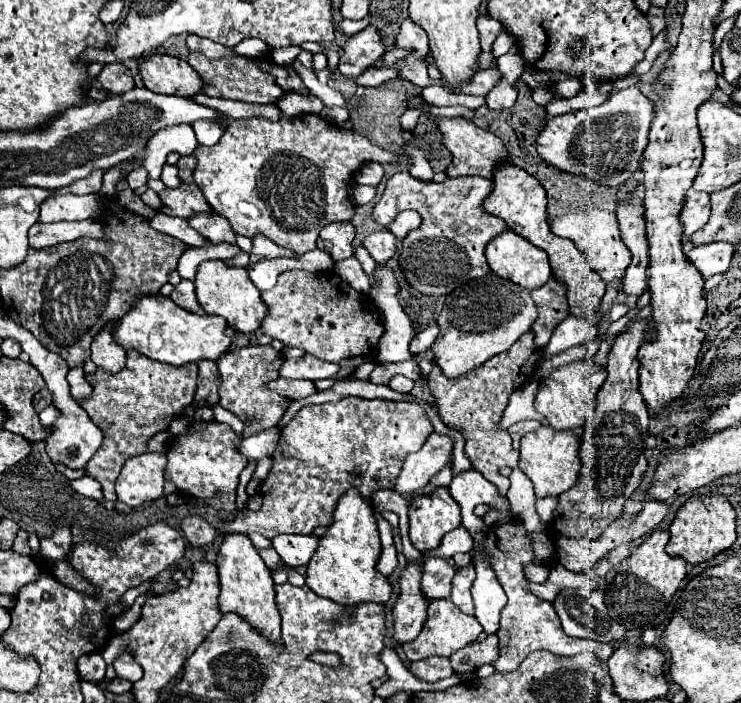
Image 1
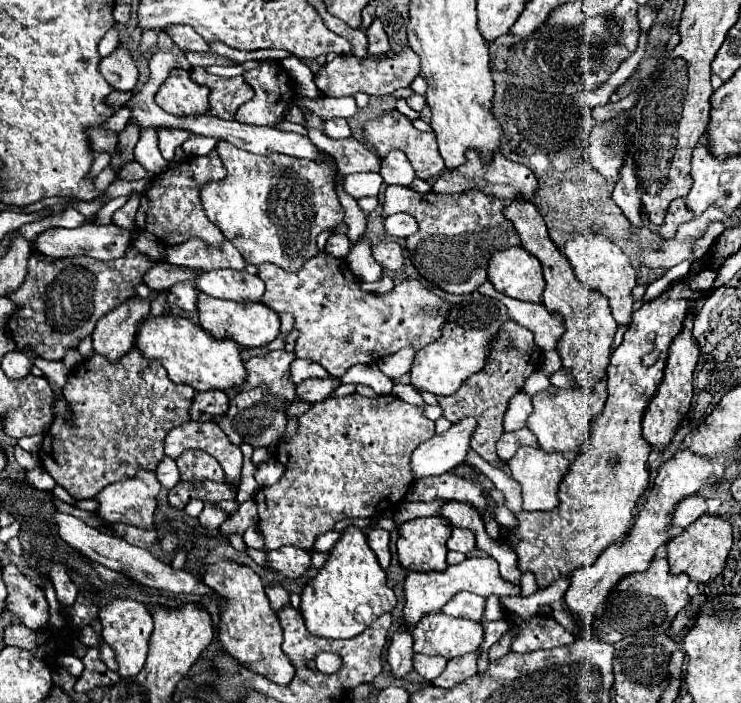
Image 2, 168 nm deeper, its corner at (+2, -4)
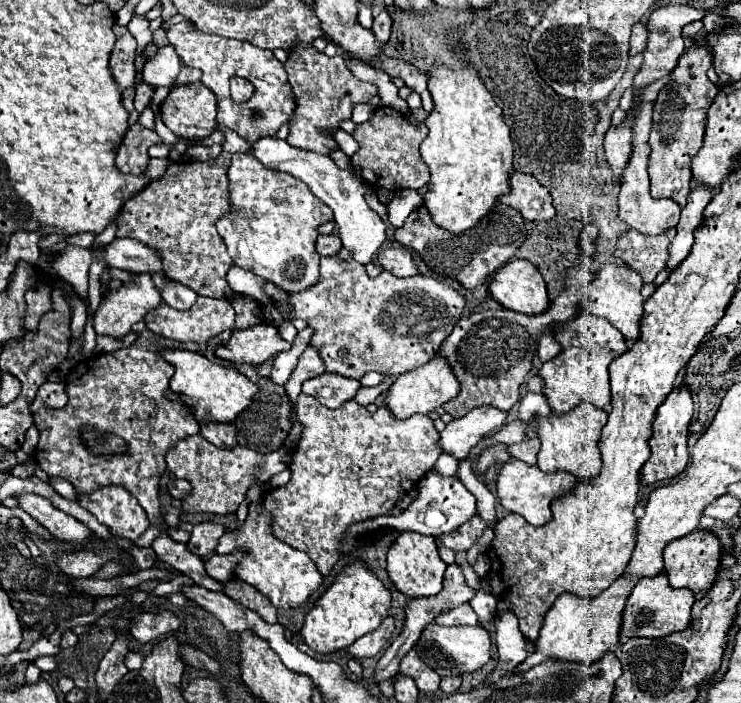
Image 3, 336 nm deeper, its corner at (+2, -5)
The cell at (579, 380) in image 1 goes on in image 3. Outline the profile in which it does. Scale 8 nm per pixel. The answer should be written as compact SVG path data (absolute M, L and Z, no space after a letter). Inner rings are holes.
M580 403L566 415L548 415L544 419L538 419L536 431L538 439L542 441L540 453L538 453L538 469L544 473L556 473L556 471L566 471L578 477L580 481L590 481L598 477L602 459L600 459L600 449L598 441L602 435L602 427L606 425L606 411L598 411L594 405Z

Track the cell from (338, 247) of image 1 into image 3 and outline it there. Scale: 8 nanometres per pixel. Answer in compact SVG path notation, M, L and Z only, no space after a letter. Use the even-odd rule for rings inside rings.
M318 235L318 239L316 239L316 251L322 257L328 257L328 255L338 253L340 247L342 247L342 243L340 243L340 237L338 235Z

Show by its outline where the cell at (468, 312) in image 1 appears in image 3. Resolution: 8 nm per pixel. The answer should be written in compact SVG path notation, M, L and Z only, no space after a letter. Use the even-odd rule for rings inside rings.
M436 357L430 363L414 369L414 371L408 371L406 375L396 377L396 381L388 389L384 405L396 419L408 419L416 413L430 415L432 411L436 411L438 407L442 407L446 401L454 399L456 395L458 395L458 381L456 381L454 373L450 371L450 365L444 359Z

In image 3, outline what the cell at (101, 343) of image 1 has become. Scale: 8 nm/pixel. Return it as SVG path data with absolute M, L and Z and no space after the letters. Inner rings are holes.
M132 275L132 279L124 281L120 289L108 291L102 297L98 311L94 315L94 329L98 335L110 335L110 337L122 339L124 335L130 333L132 325L142 321L148 311L152 311L154 307L160 305L160 301L162 301L162 297L160 297L158 287L152 281L152 275Z

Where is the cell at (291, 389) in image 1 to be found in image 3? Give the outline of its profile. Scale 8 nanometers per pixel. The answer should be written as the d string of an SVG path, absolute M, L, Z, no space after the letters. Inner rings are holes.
M324 373L324 375L318 375L314 379L308 379L302 385L302 391L306 395L312 395L314 399L318 399L318 403L322 403L324 407L338 409L342 403L354 399L360 387L362 385L360 385L358 379L350 379L350 377L344 377L344 375L338 375L338 373ZM324 387L330 387L328 397L324 397L320 393L320 389L324 389Z

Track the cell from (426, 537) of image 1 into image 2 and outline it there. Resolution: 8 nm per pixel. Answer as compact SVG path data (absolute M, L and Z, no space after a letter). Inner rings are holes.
M414 518L398 526L398 558L408 570L446 570L446 540L452 534L452 524L446 518Z

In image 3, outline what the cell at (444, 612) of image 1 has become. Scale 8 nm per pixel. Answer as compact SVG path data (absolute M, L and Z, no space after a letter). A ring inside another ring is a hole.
M430 623L418 643L416 651L420 659L434 671L438 671L440 677L460 677L464 673L472 673L482 669L490 661L490 635L484 627L438 627L436 623Z

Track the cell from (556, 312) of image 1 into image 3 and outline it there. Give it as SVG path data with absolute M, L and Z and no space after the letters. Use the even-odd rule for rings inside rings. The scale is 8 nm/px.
M542 335L542 339L538 341L538 359L540 359L542 363L556 359L556 357L560 355L560 351L562 351L562 347L560 347L560 343L554 339L554 335Z

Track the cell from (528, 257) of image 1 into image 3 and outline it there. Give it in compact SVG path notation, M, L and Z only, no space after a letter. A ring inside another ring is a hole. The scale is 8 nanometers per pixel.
M524 259L510 261L494 273L490 295L502 307L524 315L544 313L550 305L544 277L530 261Z

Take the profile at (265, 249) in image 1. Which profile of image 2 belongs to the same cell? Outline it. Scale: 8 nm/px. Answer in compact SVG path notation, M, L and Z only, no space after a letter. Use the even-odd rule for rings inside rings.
M318 254L310 258L310 262L306 262L298 272L288 272L272 262L264 262L258 266L258 276L266 284L262 302L270 306L274 312L294 316L294 328L298 330L294 354L298 358L308 358L322 364L330 372L330 376L336 376L336 378L342 376L354 364L378 362L382 356L394 354L404 346L414 346L420 350L422 346L434 342L450 310L450 304L440 300L436 294L432 294L418 280L412 280L412 278L408 280L396 278L394 280L396 286L388 294L382 294L382 296L366 294L360 290L360 280L354 278L354 274L350 274L346 260L338 260L330 254Z

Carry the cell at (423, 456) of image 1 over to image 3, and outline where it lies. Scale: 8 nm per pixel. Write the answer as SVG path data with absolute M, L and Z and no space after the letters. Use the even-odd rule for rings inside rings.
M480 405L460 419L452 419L440 433L440 447L456 459L466 459L470 449L490 431L502 427L508 419L508 411L500 411L492 405Z

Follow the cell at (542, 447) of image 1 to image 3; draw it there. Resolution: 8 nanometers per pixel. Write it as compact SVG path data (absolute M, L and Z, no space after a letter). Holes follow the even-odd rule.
M510 459L500 475L498 475L498 499L502 503L504 509L522 515L530 525L546 525L550 521L550 505L554 499L564 497L566 493L570 493L576 487L576 479L574 475L566 475L566 473L556 473L556 475L546 475L542 471L538 471L538 467L530 467L518 459Z

